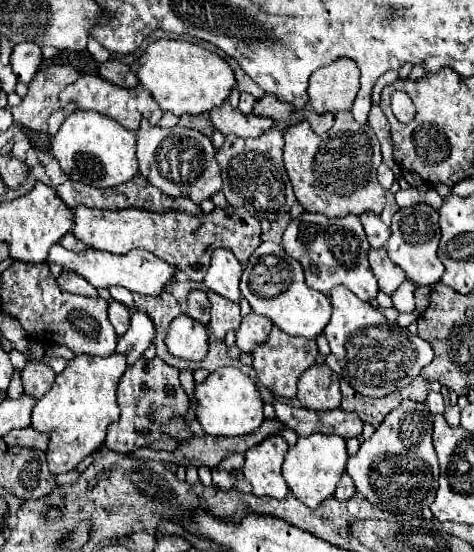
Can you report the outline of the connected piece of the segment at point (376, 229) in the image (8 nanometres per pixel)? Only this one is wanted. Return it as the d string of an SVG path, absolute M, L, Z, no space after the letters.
M363 212L363 214L361 214L361 224L363 224L363 228L365 228L365 232L367 232L367 238L369 238L369 244L371 244L373 248L381 248L381 246L387 242L391 230L389 230L389 226L385 226L385 224L381 222L381 218L379 218L377 214L373 214L373 212Z

